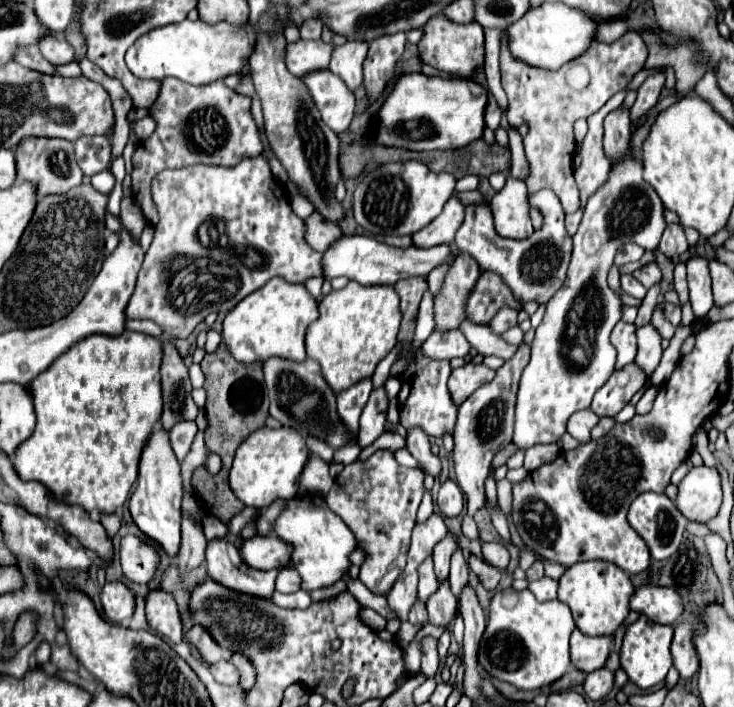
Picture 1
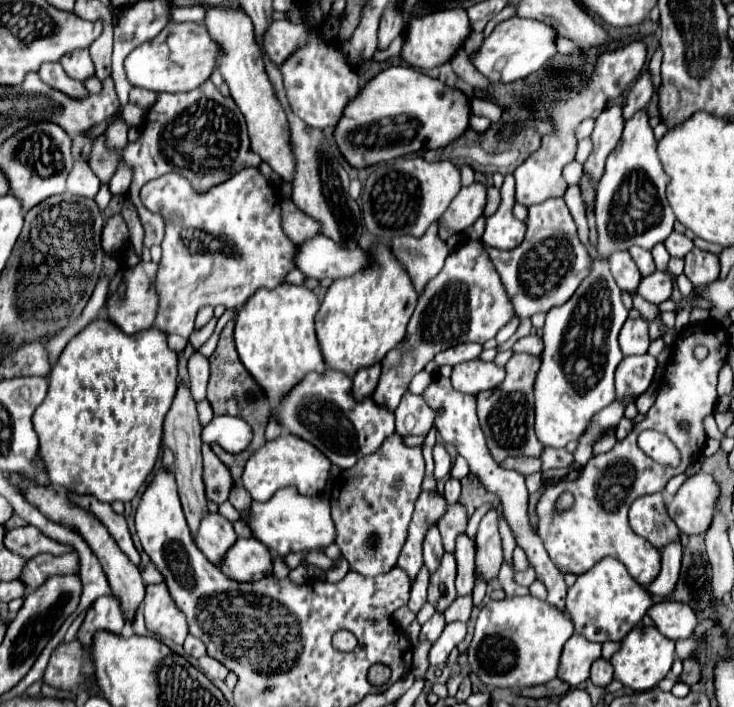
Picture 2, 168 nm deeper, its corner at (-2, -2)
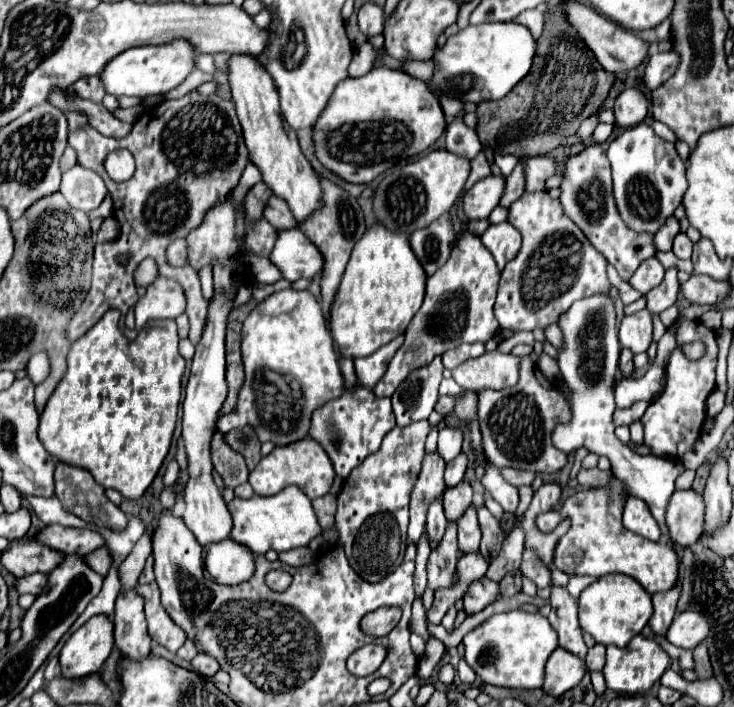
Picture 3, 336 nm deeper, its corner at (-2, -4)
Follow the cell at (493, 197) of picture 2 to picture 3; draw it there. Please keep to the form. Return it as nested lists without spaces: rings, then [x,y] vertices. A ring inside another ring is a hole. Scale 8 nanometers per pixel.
[[[519,164],[513,174],[507,178],[507,186],[505,186],[505,194],[501,198],[501,206],[509,208],[519,196],[523,196],[523,164]]]

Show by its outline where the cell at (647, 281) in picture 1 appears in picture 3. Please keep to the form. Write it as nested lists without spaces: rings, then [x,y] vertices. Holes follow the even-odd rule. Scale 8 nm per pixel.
[[[669,268],[667,274],[665,274],[665,280],[647,294],[647,308],[649,308],[649,312],[659,314],[659,312],[667,310],[669,306],[673,306],[677,302],[677,294],[679,294],[677,270]]]

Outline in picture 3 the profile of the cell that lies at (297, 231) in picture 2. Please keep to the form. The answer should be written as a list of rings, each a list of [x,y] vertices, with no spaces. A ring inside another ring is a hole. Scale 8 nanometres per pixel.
[[[271,196],[265,204],[265,210],[263,210],[263,218],[277,230],[283,230],[283,228],[295,228],[297,222],[287,206],[287,202],[283,202],[279,196]]]

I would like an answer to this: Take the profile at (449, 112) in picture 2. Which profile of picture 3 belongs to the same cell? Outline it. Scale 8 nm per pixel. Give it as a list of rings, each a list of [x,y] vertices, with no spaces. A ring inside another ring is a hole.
[[[375,66],[365,76],[341,80],[335,86],[335,94],[327,102],[327,108],[321,112],[319,120],[313,128],[313,150],[317,160],[343,178],[349,184],[369,184],[385,170],[393,168],[403,158],[413,158],[419,152],[427,150],[435,144],[435,140],[443,134],[447,122],[441,110],[439,100],[429,92],[423,80],[411,78],[401,70],[391,70],[383,66]]]

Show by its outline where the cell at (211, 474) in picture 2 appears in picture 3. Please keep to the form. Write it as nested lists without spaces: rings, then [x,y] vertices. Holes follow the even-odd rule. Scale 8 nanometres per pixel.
[[[215,432],[213,444],[211,444],[211,454],[213,454],[213,466],[221,474],[225,486],[235,488],[235,486],[247,482],[249,470],[247,470],[245,458],[225,442],[223,432]]]

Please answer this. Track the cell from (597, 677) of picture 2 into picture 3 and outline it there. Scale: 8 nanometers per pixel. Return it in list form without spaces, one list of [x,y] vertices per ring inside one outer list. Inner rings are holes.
[[[595,644],[593,648],[589,648],[587,666],[589,670],[601,670],[605,666],[605,646],[603,644]]]

